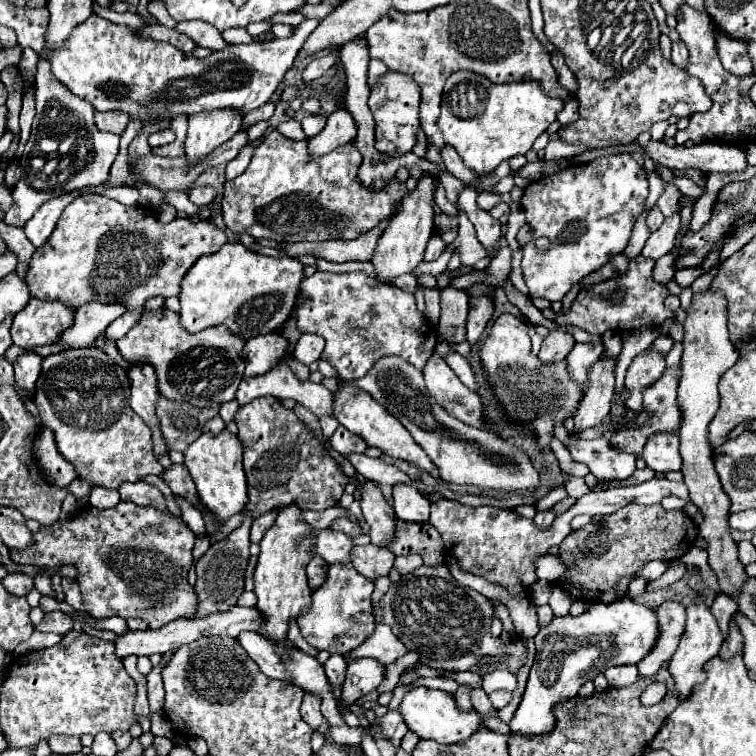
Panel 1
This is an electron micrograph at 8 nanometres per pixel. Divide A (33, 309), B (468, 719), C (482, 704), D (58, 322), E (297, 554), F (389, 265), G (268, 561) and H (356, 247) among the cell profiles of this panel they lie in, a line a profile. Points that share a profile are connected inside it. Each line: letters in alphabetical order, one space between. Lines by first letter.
A D
B
C
E G
F
H

